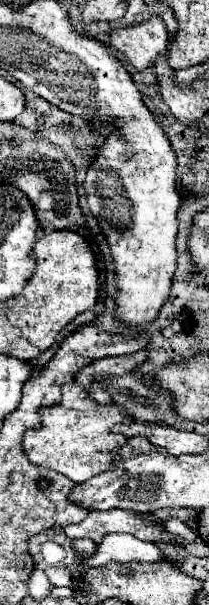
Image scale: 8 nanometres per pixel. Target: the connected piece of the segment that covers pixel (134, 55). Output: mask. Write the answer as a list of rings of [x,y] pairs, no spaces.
[[[153,16],[151,20],[139,26],[127,26],[123,30],[113,30],[109,44],[123,52],[135,70],[153,68],[155,62],[167,52],[167,28],[161,18]]]

